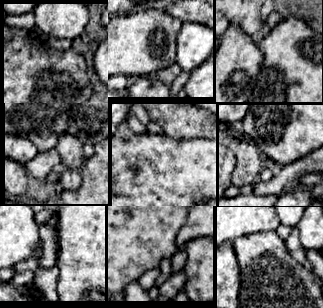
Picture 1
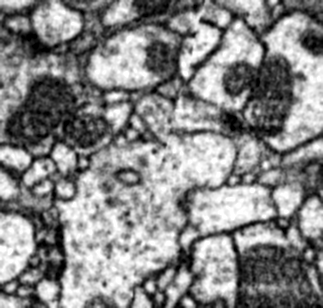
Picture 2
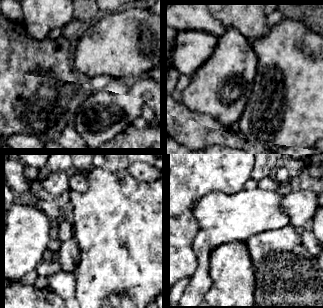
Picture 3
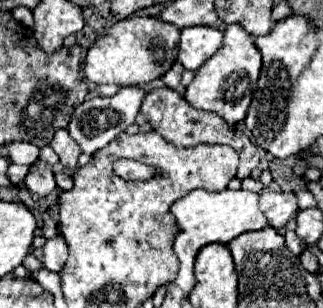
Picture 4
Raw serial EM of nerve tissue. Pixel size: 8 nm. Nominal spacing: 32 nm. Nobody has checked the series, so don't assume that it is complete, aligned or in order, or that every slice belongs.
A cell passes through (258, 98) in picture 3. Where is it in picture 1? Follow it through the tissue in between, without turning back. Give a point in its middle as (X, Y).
(307, 87)

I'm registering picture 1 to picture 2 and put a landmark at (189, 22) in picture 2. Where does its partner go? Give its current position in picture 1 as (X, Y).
(188, 8)

